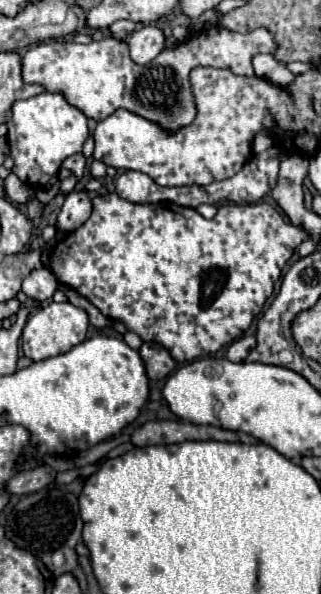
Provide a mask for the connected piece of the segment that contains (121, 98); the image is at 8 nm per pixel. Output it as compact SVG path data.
M213 27L207 29L187 43L179 43L175 49L161 51L157 59L149 61L147 65L137 65L129 57L129 47L125 41L117 41L113 37L105 37L103 41L91 41L89 45L79 45L75 41L49 41L49 43L39 43L33 45L23 57L21 57L21 75L25 83L37 83L45 87L49 93L61 93L65 95L67 103L83 111L89 119L103 121L117 109L127 109L133 111L149 121L159 123L167 131L177 131L179 127L185 127L193 121L195 117L195 101L189 85L189 71L199 65L209 65L209 67L221 67L221 69L231 69L235 75L253 75L253 65L251 59L257 53L273 53L275 51L275 39L273 33L267 29L255 29L245 35L227 31L223 27Z

